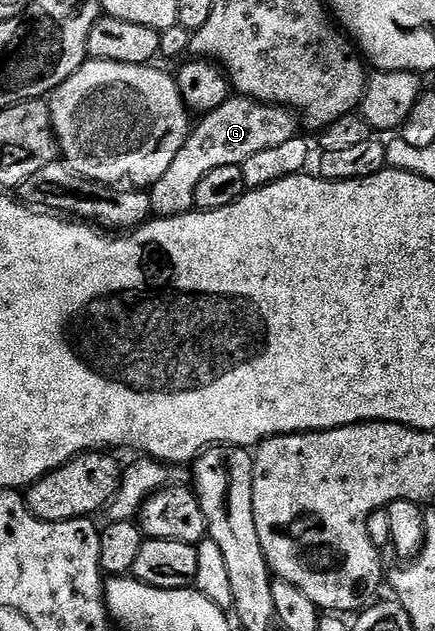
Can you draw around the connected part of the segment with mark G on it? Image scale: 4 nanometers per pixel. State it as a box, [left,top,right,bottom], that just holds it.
[149,94,299,217]

